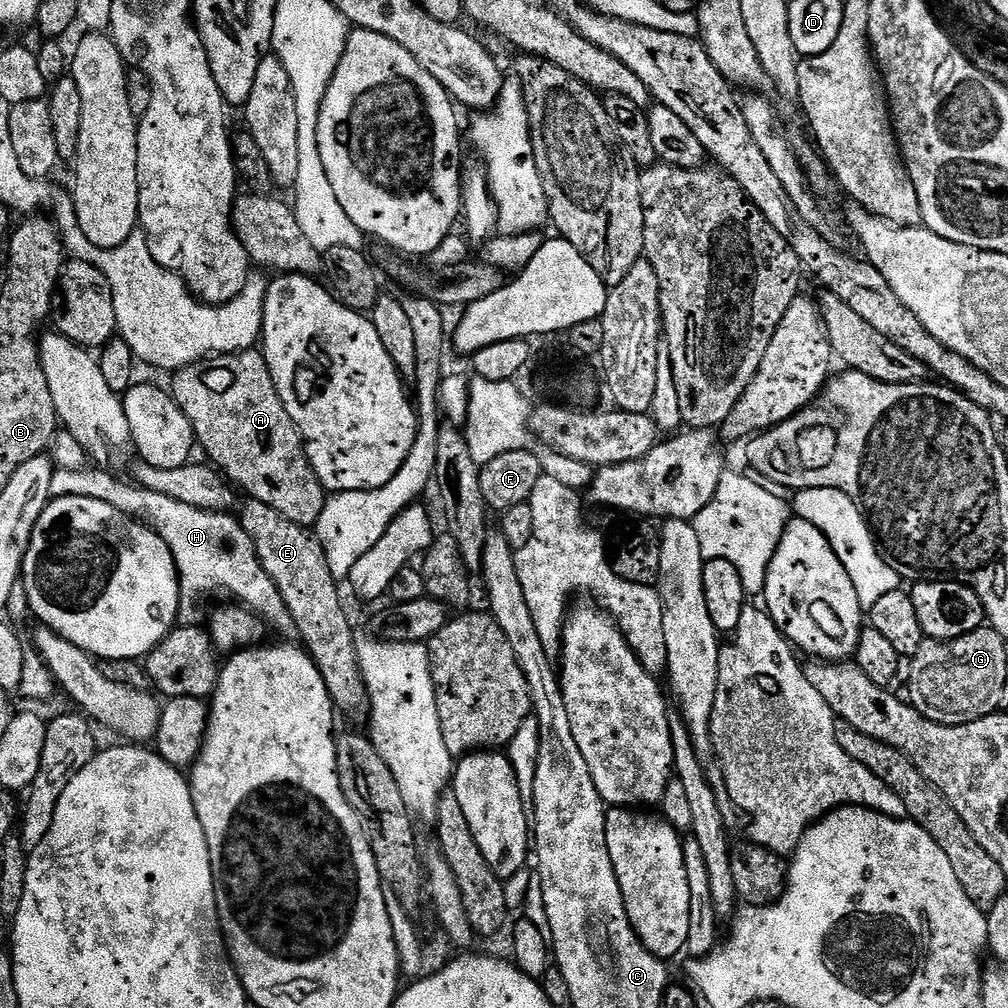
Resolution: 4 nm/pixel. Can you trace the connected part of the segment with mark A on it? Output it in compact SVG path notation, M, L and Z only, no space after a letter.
M249 350L209 358L199 364L191 364L189 368L180 369L171 380L170 395L186 414L186 418L190 418L192 434L199 451L201 448L209 456L207 459L237 489L245 488L251 499L278 510L278 514L290 518L290 522L315 525L324 509L326 490L310 466L300 432L290 414L286 414L286 406L282 406L282 398L274 386L274 378L263 355L259 351Z

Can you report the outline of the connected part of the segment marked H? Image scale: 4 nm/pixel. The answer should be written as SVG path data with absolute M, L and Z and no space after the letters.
M90 466L78 471L57 469L50 484L52 497L92 497L113 506L124 516L143 518L155 529L170 548L176 572L179 574L181 595L177 627L196 628L205 621L205 612L190 604L190 595L222 590L264 619L267 625L273 625L281 639L292 642L299 637L293 616L286 608L282 596L278 594L273 580L261 566L250 536L246 534L235 515L198 510L131 481L121 482L108 471L110 470L102 466Z

